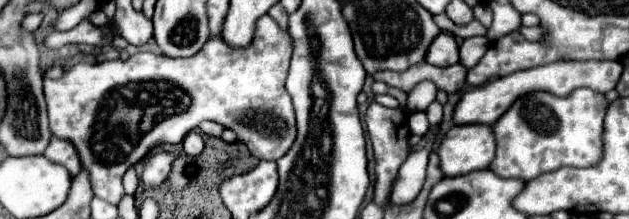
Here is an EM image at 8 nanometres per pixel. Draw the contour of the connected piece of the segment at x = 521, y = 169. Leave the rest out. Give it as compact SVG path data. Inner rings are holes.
M575 88L565 98L559 98L555 94L547 92L531 92L523 98L515 100L511 108L491 126L497 142L497 154L489 166L491 172L495 172L501 178L519 178L519 180L531 180L539 174L559 170L563 166L575 166L575 168L587 168L599 162L601 158L601 132L603 132L603 116L609 102L603 94L593 92L591 88ZM527 100L539 100L543 106L547 106L553 116L557 118L557 128L553 132L537 132L533 130L521 116L521 108L527 104Z

